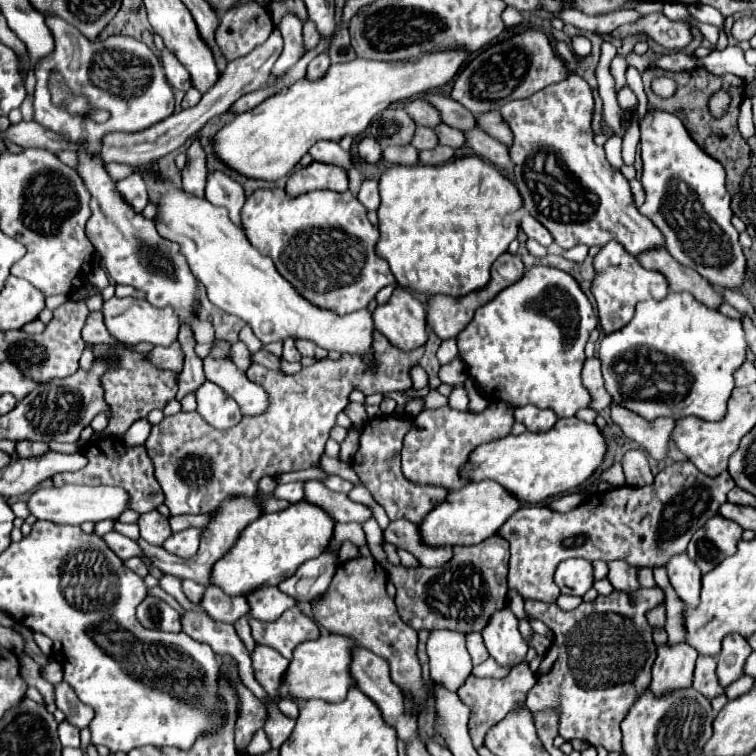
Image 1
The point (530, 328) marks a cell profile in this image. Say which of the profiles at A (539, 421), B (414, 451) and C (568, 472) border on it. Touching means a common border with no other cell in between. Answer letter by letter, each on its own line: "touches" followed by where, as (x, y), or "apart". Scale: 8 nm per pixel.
A: touches (540, 408)
B: touches (503, 401)
C: touches (566, 417)

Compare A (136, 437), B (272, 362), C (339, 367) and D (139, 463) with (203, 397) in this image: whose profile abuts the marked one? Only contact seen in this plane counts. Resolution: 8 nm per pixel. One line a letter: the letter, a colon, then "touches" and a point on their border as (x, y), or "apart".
A: apart
B: apart
C: touches (216, 427)
D: apart

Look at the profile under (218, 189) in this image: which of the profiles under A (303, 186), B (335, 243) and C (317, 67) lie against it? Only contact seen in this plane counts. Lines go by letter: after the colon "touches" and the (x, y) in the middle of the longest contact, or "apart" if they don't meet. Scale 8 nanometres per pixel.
A: apart
B: touches (241, 210)
C: apart

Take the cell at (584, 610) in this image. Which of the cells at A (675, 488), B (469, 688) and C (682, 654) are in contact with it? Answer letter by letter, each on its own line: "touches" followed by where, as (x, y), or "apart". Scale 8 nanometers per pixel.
A: touches (540, 600)
B: touches (529, 690)
C: touches (651, 666)

